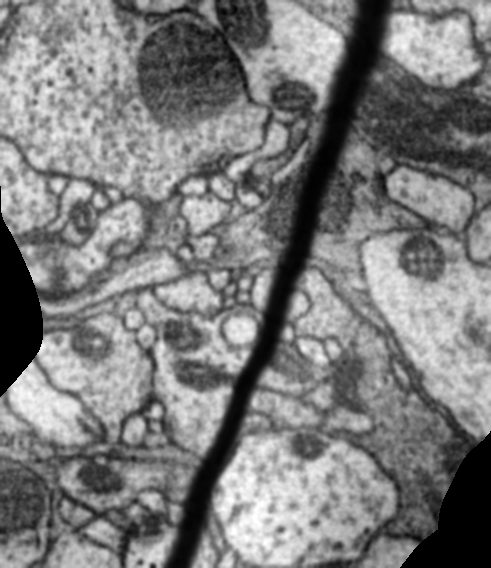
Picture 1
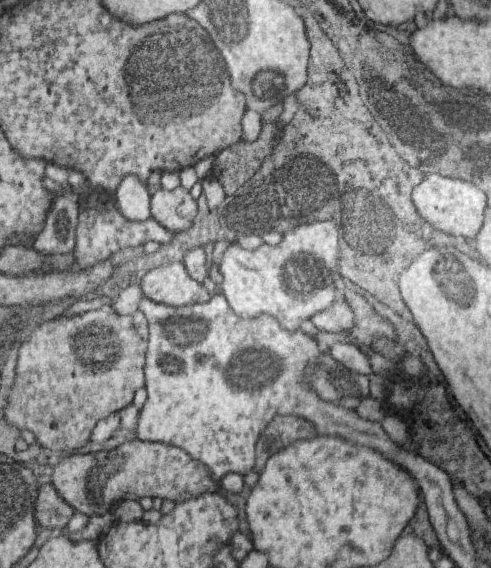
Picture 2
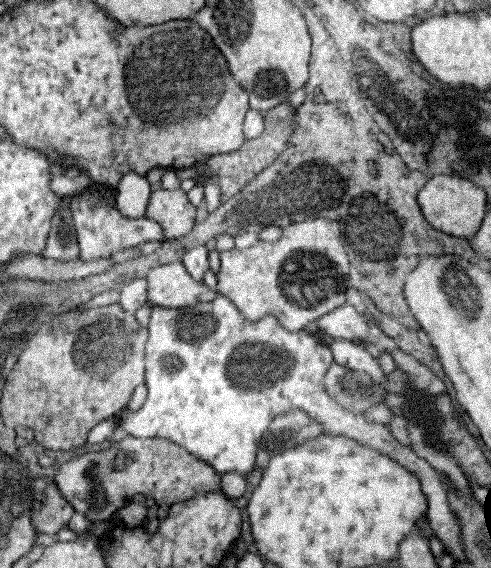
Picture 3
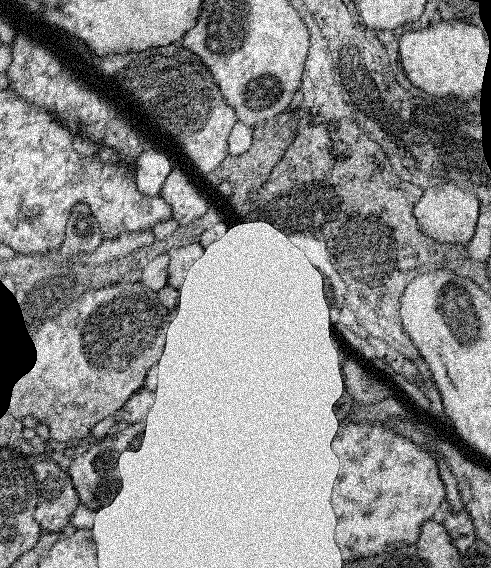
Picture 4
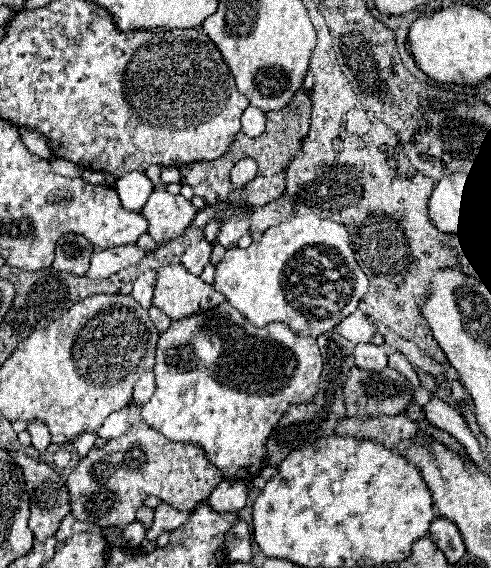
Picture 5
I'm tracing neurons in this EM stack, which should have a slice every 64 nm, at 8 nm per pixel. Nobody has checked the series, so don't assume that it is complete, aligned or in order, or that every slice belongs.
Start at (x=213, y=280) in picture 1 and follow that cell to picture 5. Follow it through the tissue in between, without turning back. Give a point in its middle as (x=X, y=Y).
(x=195, y=259)

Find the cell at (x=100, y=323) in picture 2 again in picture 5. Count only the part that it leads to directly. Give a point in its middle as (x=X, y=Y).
(x=77, y=371)

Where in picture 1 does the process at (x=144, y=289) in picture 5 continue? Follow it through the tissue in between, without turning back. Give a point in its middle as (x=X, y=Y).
(x=134, y=319)

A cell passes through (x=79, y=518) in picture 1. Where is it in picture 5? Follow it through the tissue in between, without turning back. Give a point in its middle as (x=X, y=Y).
(x=50, y=504)

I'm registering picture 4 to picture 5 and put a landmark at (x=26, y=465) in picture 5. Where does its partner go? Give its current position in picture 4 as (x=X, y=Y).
(x=32, y=458)

